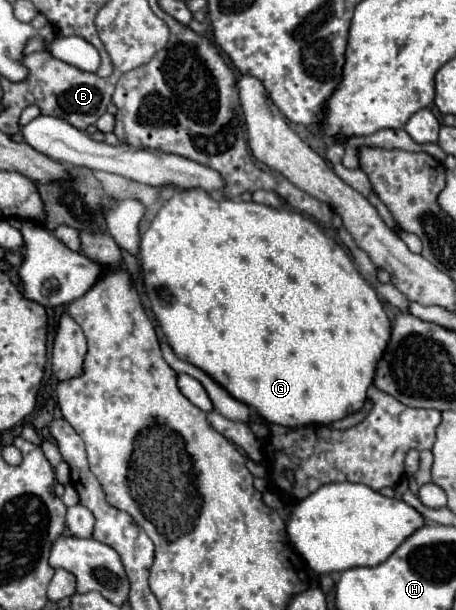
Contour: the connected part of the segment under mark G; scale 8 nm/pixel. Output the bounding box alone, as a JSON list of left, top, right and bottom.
[140,188,392,428]

